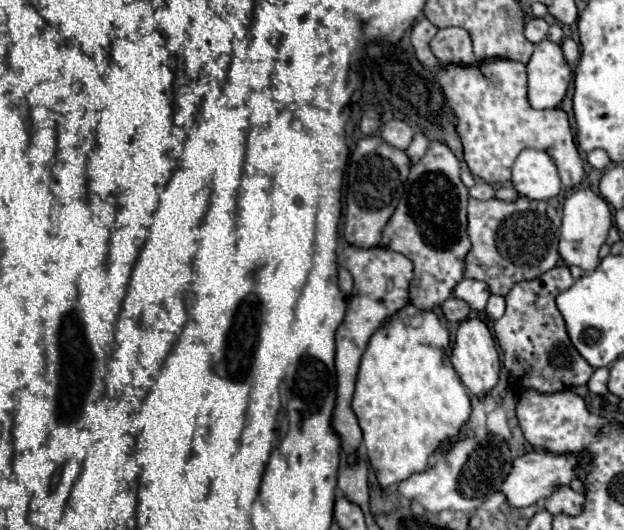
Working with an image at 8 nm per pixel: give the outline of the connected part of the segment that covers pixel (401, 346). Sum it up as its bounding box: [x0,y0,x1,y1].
[352,306,470,486]

